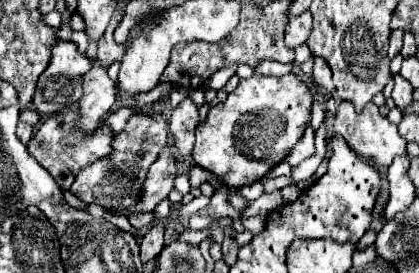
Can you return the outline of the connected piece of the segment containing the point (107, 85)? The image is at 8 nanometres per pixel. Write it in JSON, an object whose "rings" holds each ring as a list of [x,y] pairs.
{"rings":[[[89,41],[86,51],[93,61],[91,71],[83,77],[83,97],[79,109],[79,127],[83,131],[93,131],[99,121],[115,103],[115,83],[107,75],[107,67],[97,59],[97,44]]]}

